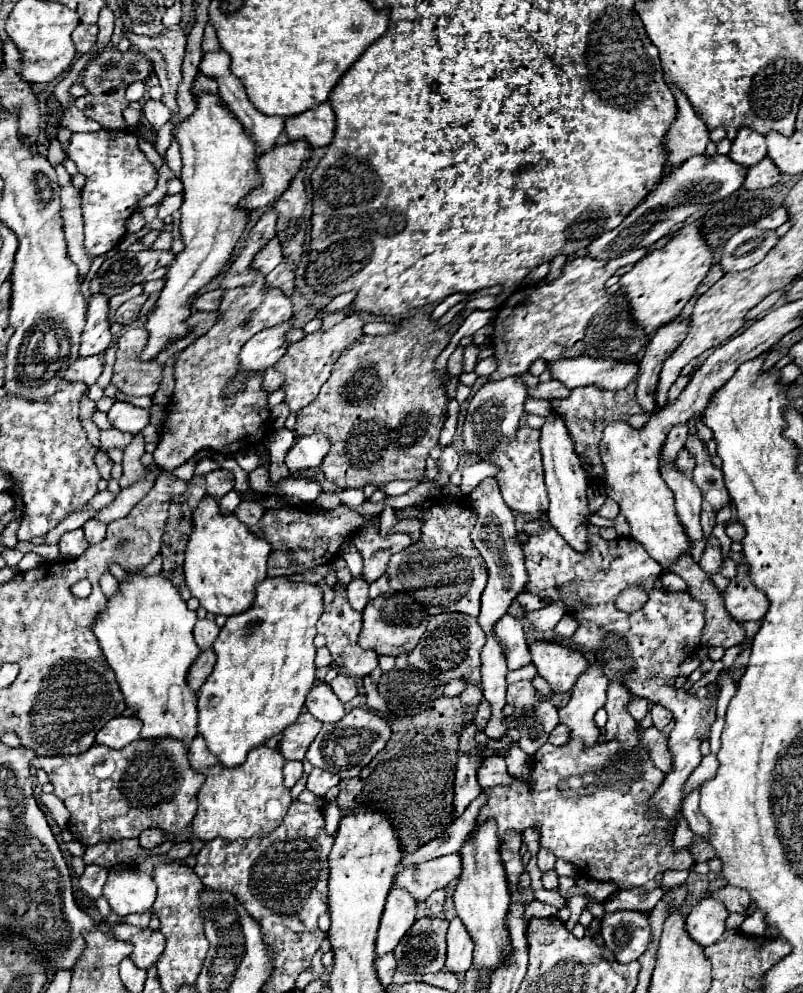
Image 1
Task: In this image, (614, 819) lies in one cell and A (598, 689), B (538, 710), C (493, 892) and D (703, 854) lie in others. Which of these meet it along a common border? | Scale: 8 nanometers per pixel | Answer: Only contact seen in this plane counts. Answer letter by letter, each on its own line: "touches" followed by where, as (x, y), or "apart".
A: touches (584, 743)
B: touches (539, 749)
C: touches (495, 824)
D: touches (690, 854)

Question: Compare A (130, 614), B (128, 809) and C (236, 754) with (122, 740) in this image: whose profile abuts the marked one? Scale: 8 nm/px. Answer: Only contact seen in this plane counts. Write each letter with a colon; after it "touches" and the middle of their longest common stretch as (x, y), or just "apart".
A: touches (140, 725)
B: touches (116, 748)
C: apart

